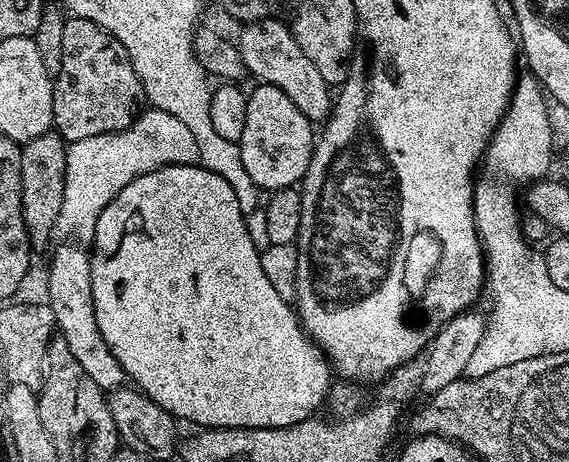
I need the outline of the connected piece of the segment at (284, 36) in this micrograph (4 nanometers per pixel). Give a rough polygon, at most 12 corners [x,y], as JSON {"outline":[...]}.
{"outline":[[272,16],[242,27],[245,69],[279,86],[311,122],[331,111],[331,85]]}

